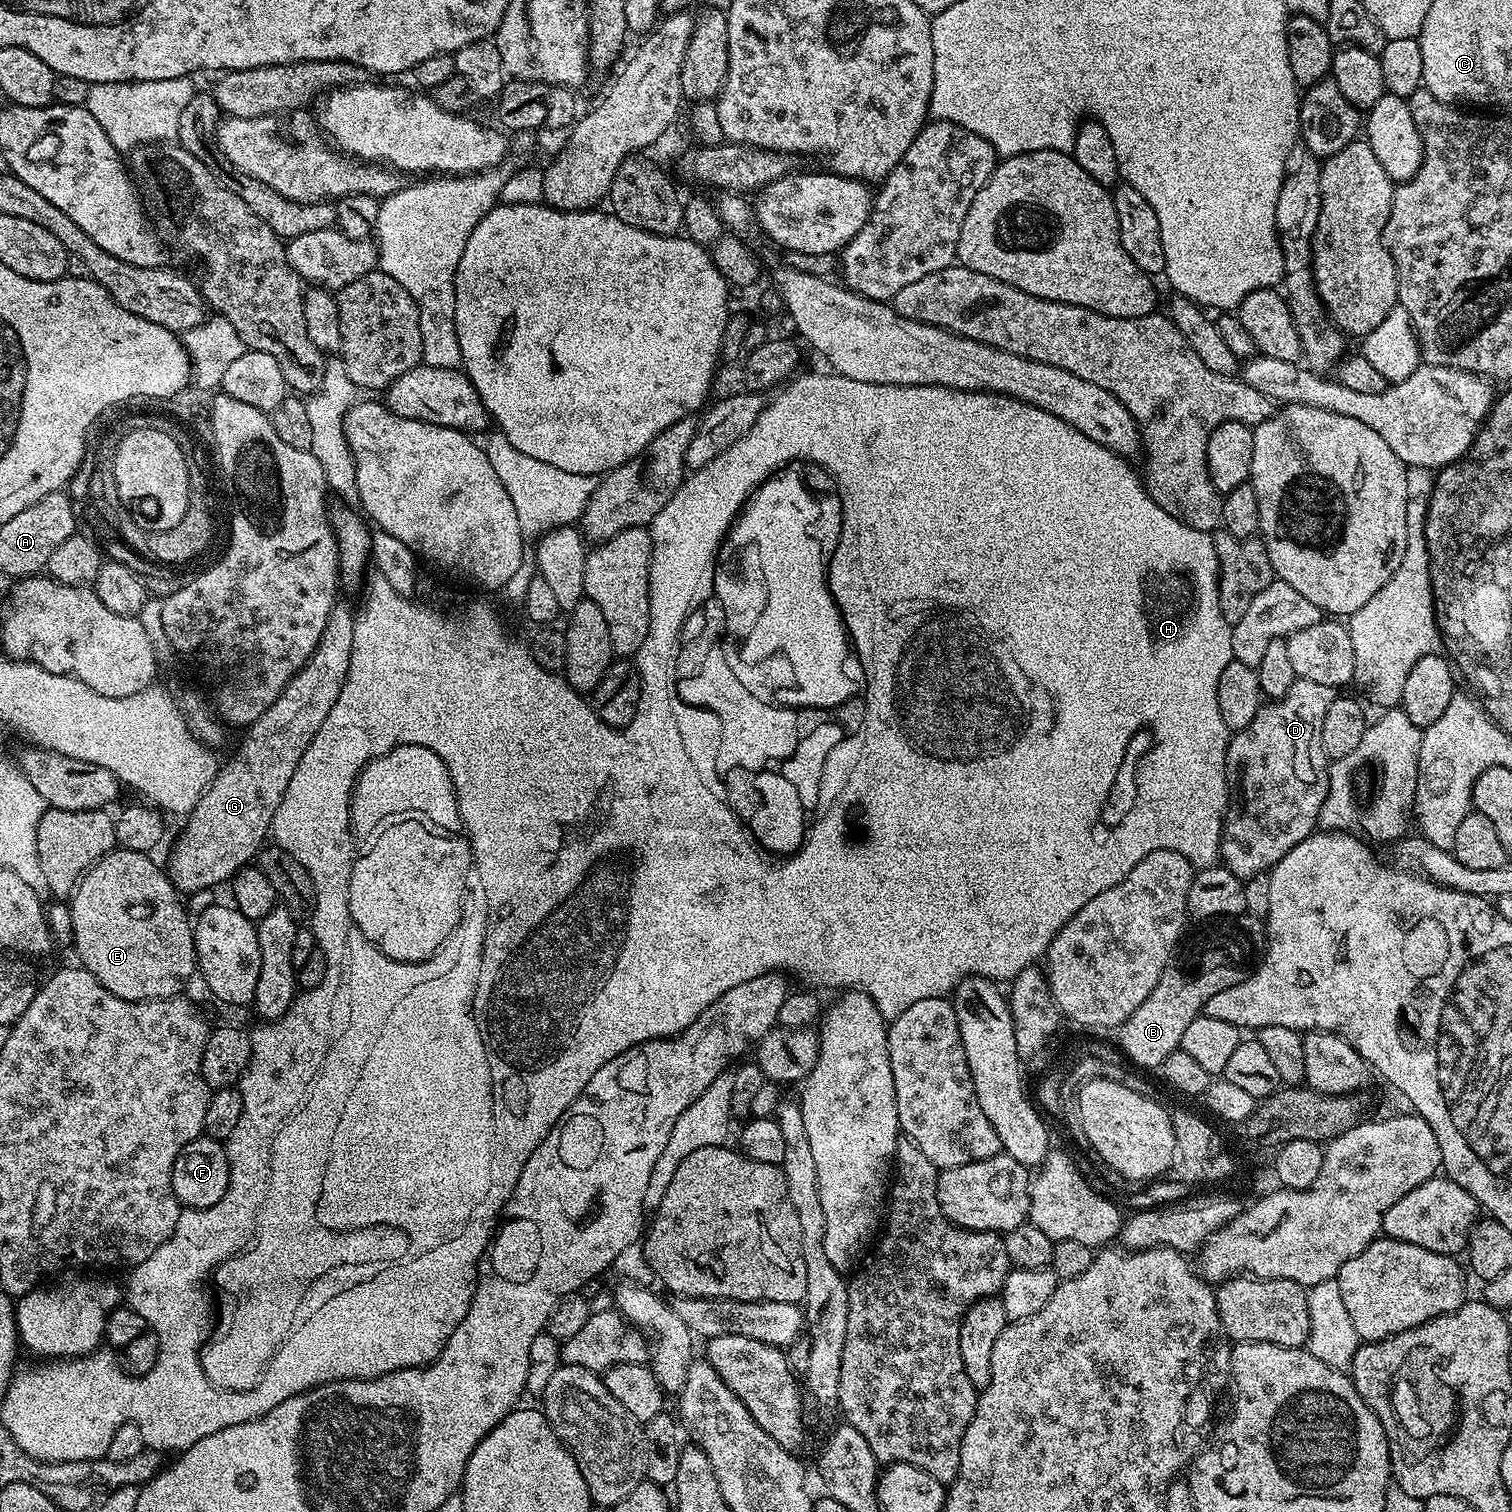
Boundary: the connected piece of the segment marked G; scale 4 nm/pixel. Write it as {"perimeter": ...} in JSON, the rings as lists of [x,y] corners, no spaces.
{"perimeter":[[[344,602],[337,603],[326,622],[326,630],[314,650],[314,654],[290,678],[286,690],[254,723],[247,725],[244,737],[236,748],[236,757],[219,765],[219,772],[201,794],[199,802],[183,821],[184,829],[180,837],[172,844],[172,853],[168,856],[166,871],[177,893],[204,892],[215,884],[231,881],[242,868],[249,867],[257,859],[261,848],[265,847],[272,831],[272,819],[286,794],[286,786],[290,786],[290,778],[294,778],[294,769],[298,767],[298,758],[306,754],[306,746],[318,734],[318,726],[326,722],[326,714],[330,714],[330,706],[338,702],[338,694],[342,694],[342,686],[346,682],[346,674],[350,670],[350,650],[354,650],[354,626],[356,618],[353,609],[348,609]]]}

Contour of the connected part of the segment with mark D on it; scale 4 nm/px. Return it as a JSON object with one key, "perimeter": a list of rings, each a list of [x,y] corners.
{"perimeter":[[[1297,678],[1294,684],[1286,690],[1286,694],[1281,700],[1269,699],[1267,702],[1261,703],[1258,714],[1254,714],[1254,722],[1250,722],[1250,726],[1246,726],[1241,732],[1231,733],[1228,749],[1226,750],[1226,770],[1228,771],[1230,803],[1224,817],[1224,831],[1220,838],[1220,860],[1223,867],[1230,869],[1240,880],[1248,882],[1251,881],[1251,876],[1261,875],[1260,877],[1263,877],[1265,874],[1271,872],[1272,867],[1291,848],[1298,846],[1298,842],[1302,842],[1307,836],[1311,836],[1313,832],[1317,831],[1320,811],[1328,797],[1328,769],[1330,767],[1330,761],[1322,750],[1322,722],[1326,718],[1326,710],[1330,706],[1330,702],[1334,702],[1337,695],[1338,692],[1335,688],[1322,686],[1318,682],[1310,682],[1309,680]]]}

